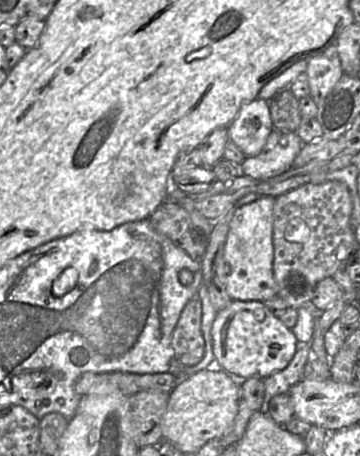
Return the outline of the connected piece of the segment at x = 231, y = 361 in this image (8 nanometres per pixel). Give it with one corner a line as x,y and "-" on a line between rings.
232,300
225,308
217,311
211,328
211,336
215,364
238,380
245,380
250,377
264,379
283,370
298,349
298,340
295,334
262,301

